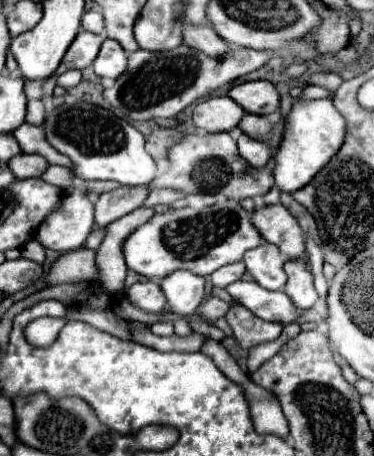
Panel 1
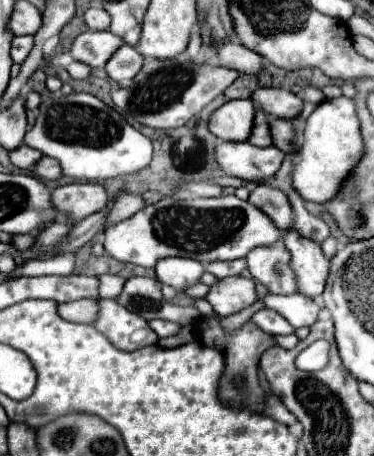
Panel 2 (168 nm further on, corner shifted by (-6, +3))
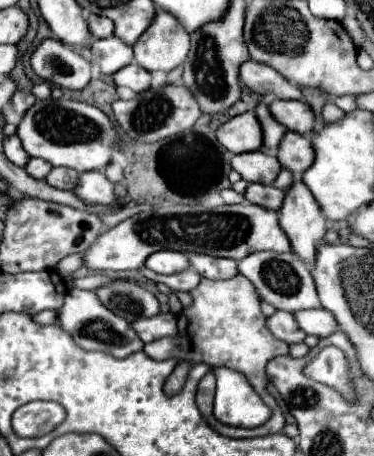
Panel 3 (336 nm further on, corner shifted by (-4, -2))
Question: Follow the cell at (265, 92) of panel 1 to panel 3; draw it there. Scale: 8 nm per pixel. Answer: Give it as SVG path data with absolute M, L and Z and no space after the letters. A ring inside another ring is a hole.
M273 101L271 103L271 113L273 117L285 125L289 131L295 131L295 133L309 133L313 131L313 121L315 121L315 113L313 109L303 103L303 101Z

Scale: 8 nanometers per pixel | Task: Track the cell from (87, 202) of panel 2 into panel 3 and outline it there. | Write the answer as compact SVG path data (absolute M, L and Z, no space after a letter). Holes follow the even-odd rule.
M85 171L79 177L75 193L85 203L107 203L113 205L117 201L113 193L113 183L105 177L103 171Z

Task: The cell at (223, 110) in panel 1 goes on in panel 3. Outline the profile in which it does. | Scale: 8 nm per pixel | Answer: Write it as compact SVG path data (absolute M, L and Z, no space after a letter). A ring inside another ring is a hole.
M243 113L217 129L217 139L231 153L249 153L263 147L263 133L255 113Z

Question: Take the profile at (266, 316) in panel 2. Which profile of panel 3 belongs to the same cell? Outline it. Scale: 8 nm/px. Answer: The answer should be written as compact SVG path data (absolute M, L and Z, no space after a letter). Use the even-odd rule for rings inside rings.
M277 311L275 315L271 315L267 319L267 327L277 339L281 339L281 341L285 341L289 345L301 343L307 337L307 333L297 325L295 317L291 313L287 313L287 311Z

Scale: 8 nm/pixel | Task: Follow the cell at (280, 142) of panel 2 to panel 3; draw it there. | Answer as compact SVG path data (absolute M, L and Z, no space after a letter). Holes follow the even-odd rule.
M287 131L285 137L279 143L277 159L285 169L293 171L295 177L301 177L303 171L309 169L313 165L313 161L315 161L313 143L307 137L299 135L299 133Z

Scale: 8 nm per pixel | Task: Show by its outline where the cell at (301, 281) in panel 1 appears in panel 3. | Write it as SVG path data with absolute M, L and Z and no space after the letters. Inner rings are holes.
M297 179L287 191L279 213L279 225L287 233L293 253L313 265L317 243L325 235L325 215L305 183Z

